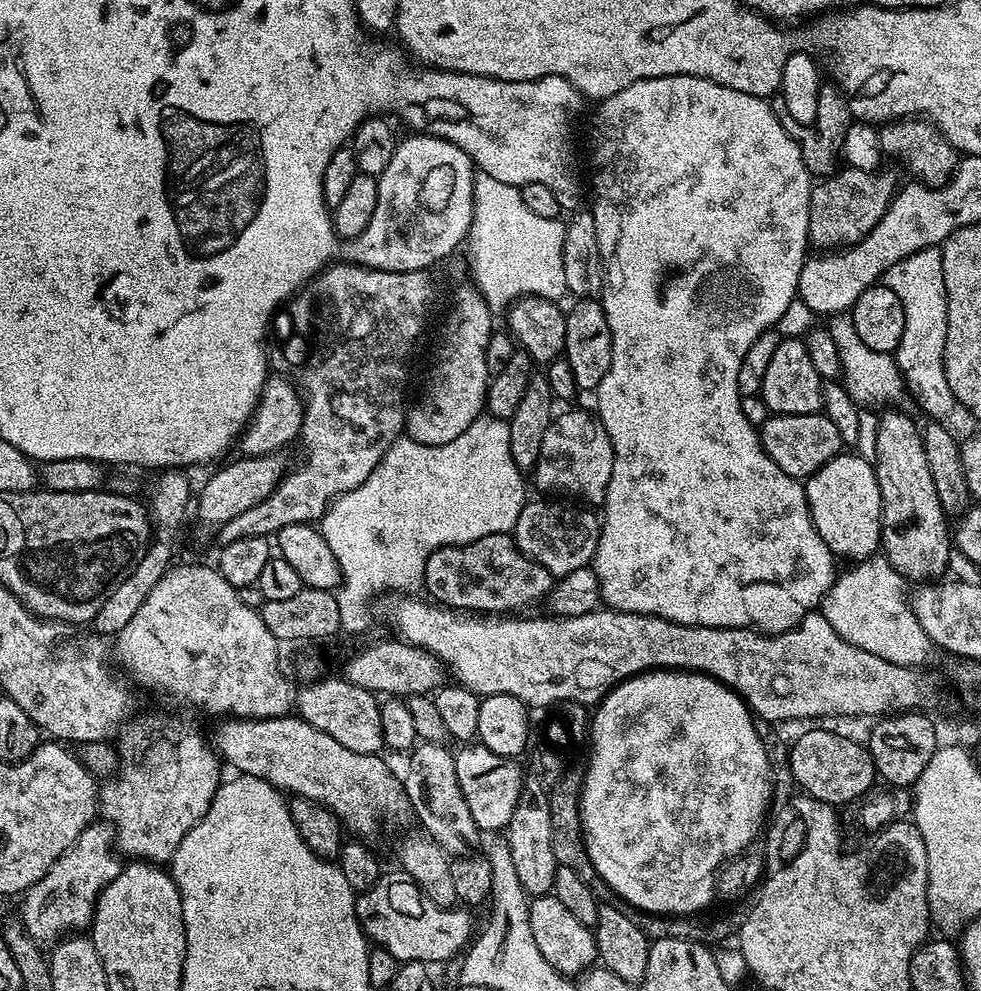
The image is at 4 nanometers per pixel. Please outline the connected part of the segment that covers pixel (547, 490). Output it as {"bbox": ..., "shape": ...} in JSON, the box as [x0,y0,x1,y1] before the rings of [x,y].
{"bbox":[534,411,612,505],"shape":[[[591,411],[588,412],[564,412],[552,420],[542,439],[541,453],[538,455],[534,469],[536,484],[544,494],[560,494],[556,492],[569,492],[572,496],[581,496],[589,505],[599,505],[604,499],[607,486],[604,480],[610,480],[612,464],[608,460],[608,451],[612,449],[610,440],[604,440],[606,430],[600,424],[599,419]]]}

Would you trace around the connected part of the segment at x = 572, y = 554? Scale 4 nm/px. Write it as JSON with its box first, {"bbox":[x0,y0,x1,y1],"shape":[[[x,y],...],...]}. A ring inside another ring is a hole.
{"bbox":[514,498,602,578],"shape":[[[556,498],[529,499],[518,516],[514,529],[516,544],[534,562],[541,564],[554,578],[561,578],[579,567],[591,565],[598,538],[602,527],[602,520],[587,507],[571,508],[568,504],[559,504]]]}

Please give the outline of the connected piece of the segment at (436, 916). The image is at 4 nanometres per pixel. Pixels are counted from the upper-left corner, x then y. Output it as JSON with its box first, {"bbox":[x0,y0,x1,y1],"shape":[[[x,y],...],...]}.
{"bbox":[356,870,473,966],"shape":[[[403,870],[393,876],[381,874],[370,890],[356,897],[356,917],[364,935],[375,947],[385,948],[401,962],[418,960],[435,966],[439,960],[459,957],[473,939],[472,916],[467,907],[440,908]]]}

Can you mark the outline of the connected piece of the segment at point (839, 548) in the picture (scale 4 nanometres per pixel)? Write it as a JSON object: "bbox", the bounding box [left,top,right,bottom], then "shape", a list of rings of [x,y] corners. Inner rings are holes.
{"bbox":[804,454,882,562],"shape":[[[847,454],[835,456],[830,462],[826,462],[826,466],[822,466],[815,474],[808,477],[804,484],[804,492],[808,496],[808,509],[814,526],[833,556],[837,558],[849,556],[852,562],[859,562],[877,555],[881,547],[882,494],[871,459],[863,460],[860,456],[847,456]]]}

